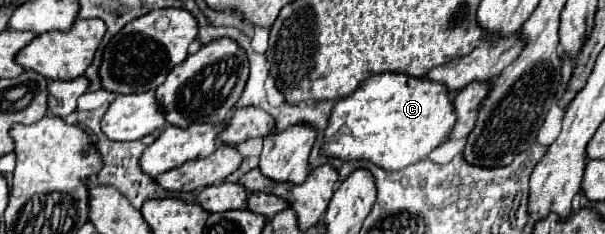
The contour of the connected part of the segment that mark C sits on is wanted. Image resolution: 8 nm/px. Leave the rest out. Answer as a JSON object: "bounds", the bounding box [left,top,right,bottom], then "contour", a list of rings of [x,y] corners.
{"bounds":[321,73,455,171],"contour":[[[379,73],[363,81],[351,95],[337,101],[329,113],[329,123],[323,135],[321,153],[325,157],[337,157],[341,161],[371,161],[385,171],[399,171],[425,159],[435,147],[447,141],[455,125],[455,113],[451,105],[451,95],[445,85],[437,85],[427,79],[415,79],[401,73]]]}

